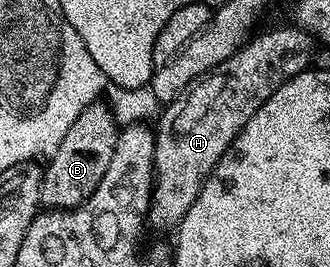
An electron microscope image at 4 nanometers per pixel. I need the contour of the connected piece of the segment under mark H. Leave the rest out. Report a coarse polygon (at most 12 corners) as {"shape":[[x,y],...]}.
{"shape":[[301,26],[249,37],[163,107],[146,219],[175,231],[286,80]]}

